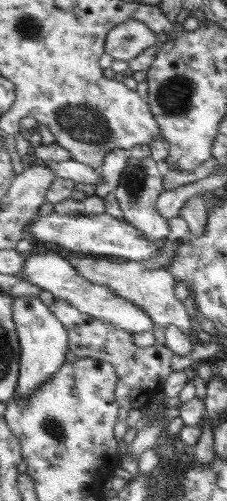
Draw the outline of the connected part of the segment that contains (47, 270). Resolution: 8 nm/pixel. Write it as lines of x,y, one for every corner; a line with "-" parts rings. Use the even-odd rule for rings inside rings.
48,252
45,254
33,254
27,257
23,275
43,289
51,291
56,298
68,300
73,306
79,308
81,312
116,324
116,327
120,329
138,333
153,331
155,327
160,326
138,304
123,298
120,294
116,294
112,288
104,284
95,284
88,278
85,278
60,253

